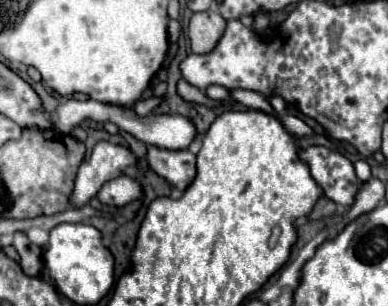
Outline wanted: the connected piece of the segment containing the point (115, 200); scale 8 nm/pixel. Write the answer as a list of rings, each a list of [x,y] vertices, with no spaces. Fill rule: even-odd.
[[[121,175],[117,179],[107,181],[97,193],[97,199],[109,207],[121,207],[121,205],[127,205],[141,197],[143,197],[141,185],[137,183],[137,179],[133,179],[129,175]]]

